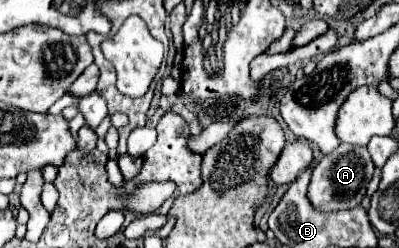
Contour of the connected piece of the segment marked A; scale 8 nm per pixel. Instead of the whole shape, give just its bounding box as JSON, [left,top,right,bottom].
[306,144,374,212]

